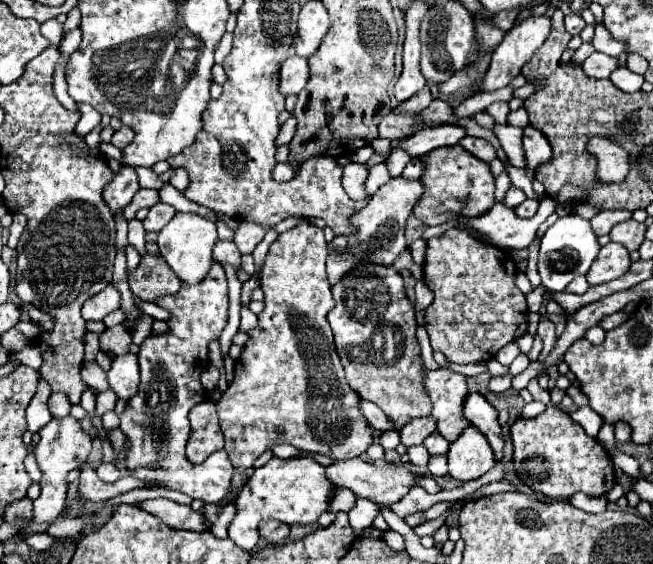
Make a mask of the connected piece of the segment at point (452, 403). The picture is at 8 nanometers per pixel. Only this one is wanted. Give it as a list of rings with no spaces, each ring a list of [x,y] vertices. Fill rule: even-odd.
[[[421,364],[425,380],[423,388],[433,404],[431,416],[437,422],[437,432],[443,434],[447,440],[455,440],[459,432],[463,432],[465,426],[469,426],[469,420],[461,414],[463,396],[467,396],[465,376],[457,372],[449,372],[443,368],[427,370],[425,364]]]

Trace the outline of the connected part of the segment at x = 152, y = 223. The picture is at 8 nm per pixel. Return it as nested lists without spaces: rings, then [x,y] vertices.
[[[163,202],[155,204],[155,206],[149,210],[147,218],[143,220],[145,232],[159,232],[159,230],[175,216],[175,212],[177,212],[177,210],[175,210],[173,206],[169,206],[169,204],[163,204]]]

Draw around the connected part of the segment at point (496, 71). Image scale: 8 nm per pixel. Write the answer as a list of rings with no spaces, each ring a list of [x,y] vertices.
[[[531,16],[513,26],[495,48],[489,70],[481,80],[481,88],[497,90],[509,86],[509,82],[521,74],[525,62],[529,62],[535,50],[545,42],[549,28],[547,16]]]

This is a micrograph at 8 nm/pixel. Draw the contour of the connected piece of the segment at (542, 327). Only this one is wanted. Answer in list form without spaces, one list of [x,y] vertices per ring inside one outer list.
[[[541,314],[537,334],[539,334],[541,340],[543,340],[543,350],[541,350],[541,354],[539,354],[539,362],[543,362],[543,360],[547,358],[547,354],[551,352],[551,348],[555,346],[555,340],[557,340],[557,336],[555,336],[555,326],[553,326],[553,322],[547,318],[547,314]]]

